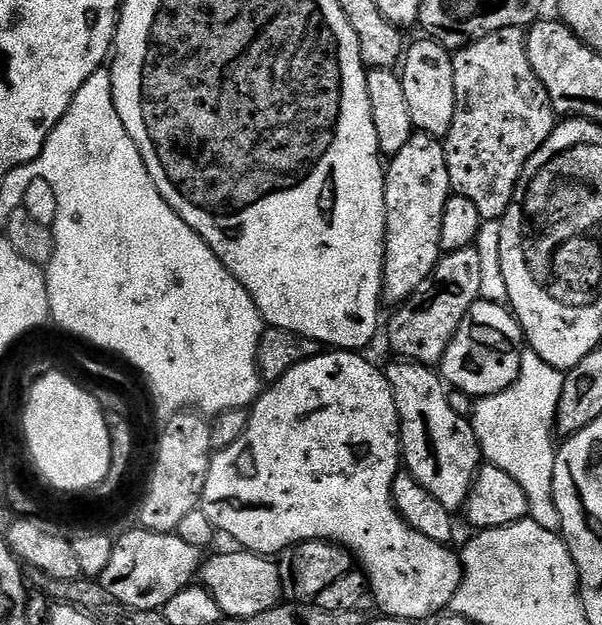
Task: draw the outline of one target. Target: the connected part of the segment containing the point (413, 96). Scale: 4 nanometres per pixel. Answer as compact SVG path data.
M422 38L407 47L400 65L400 75L408 110L415 129L423 136L444 138L452 130L452 114L456 114L456 78L452 75L454 61L451 49L433 38Z

